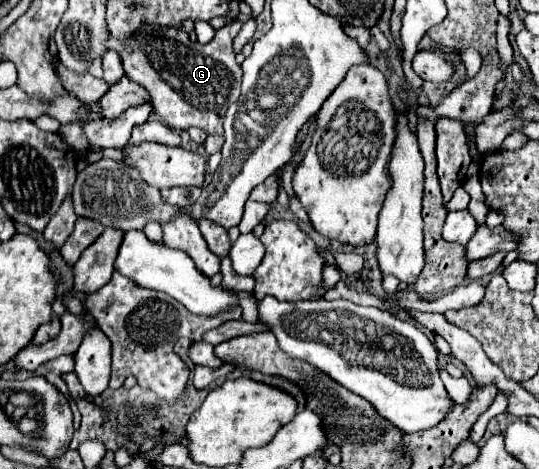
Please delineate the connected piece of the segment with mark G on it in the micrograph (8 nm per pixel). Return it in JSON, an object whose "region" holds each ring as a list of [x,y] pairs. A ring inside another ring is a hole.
{"region":[[[233,20],[229,24],[225,24],[223,28],[219,28],[213,36],[213,40],[209,44],[199,44],[199,42],[191,42],[187,32],[181,28],[153,28],[153,34],[135,34],[135,38],[129,42],[129,50],[121,48],[121,44],[117,40],[109,40],[107,42],[107,50],[117,50],[123,58],[123,68],[125,74],[141,84],[143,88],[147,88],[147,92],[151,94],[151,102],[153,102],[153,110],[155,114],[173,130],[189,130],[193,126],[205,130],[207,134],[223,134],[223,120],[225,120],[225,108],[229,108],[229,104],[237,102],[241,96],[241,78],[243,78],[243,70],[241,66],[235,62],[235,52],[233,52],[233,38],[237,36],[237,32],[241,30],[243,22],[241,20]]]}

